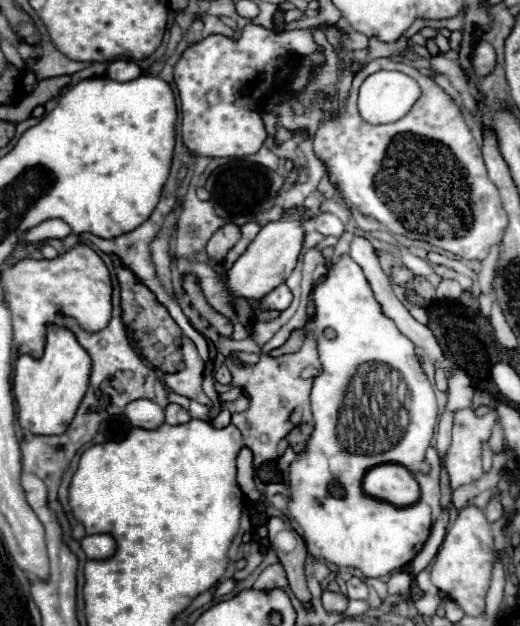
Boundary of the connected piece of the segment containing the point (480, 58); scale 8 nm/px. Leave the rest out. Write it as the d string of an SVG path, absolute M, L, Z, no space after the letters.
M480 42L476 44L476 50L472 52L472 66L476 70L476 76L488 76L496 68L496 52L492 44Z

